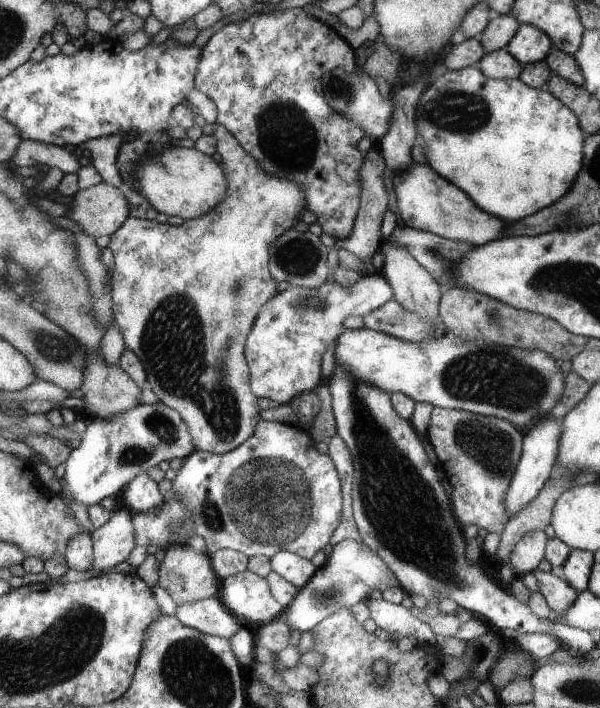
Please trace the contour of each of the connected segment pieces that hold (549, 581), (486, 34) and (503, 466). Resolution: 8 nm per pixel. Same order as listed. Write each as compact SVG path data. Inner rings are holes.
M533 570L533 573L540 583L540 592L545 596L548 606L558 615L567 611L579 597L578 590L562 578L539 570Z
M511 14L501 15L488 23L488 26L478 35L478 39L488 53L504 49L520 25Z
M435 407L431 412L426 443L430 445L434 457L440 462L445 477L451 485L451 505L454 507L455 517L459 520L459 525L463 528L476 524L488 532L502 534L503 530L507 528L508 521L512 518L504 501L519 464L518 458L523 454L520 452L522 434L514 428L511 422L501 418Z

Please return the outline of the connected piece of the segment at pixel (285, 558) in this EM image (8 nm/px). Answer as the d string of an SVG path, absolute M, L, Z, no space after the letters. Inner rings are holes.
M280 551L269 559L271 570L299 589L312 580L318 572L318 568L311 559L305 559L290 551Z

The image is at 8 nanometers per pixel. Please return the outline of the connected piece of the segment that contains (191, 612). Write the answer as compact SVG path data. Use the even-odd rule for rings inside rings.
M218 596L180 603L175 617L186 626L228 640L231 640L243 624L222 604Z

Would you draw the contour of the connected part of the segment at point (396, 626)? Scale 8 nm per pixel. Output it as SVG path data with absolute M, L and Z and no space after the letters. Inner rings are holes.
M371 598L365 603L371 612L369 621L389 632L392 638L414 636L420 646L437 644L437 636L433 633L432 627L412 615L410 609L406 609L403 605Z

